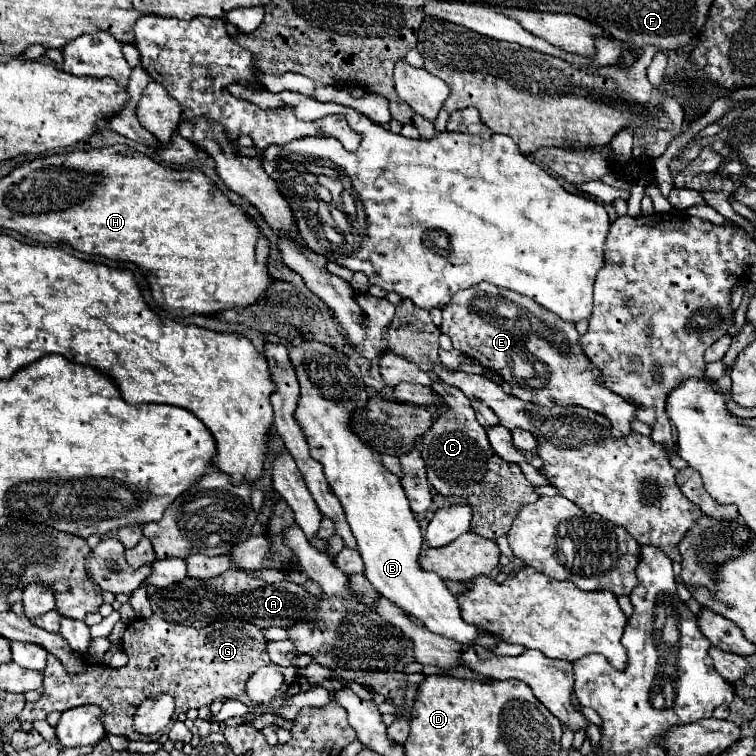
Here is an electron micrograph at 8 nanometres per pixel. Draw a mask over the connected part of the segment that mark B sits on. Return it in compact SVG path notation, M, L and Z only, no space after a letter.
M316 340L294 346L290 358L296 366L302 390L296 420L310 444L310 456L324 466L326 480L346 510L348 524L358 540L358 552L366 566L364 576L368 582L400 610L414 614L414 618L430 632L452 638L462 648L482 646L492 652L498 646L498 636L480 632L474 624L466 624L460 618L458 602L444 580L440 580L436 572L422 570L418 562L422 552L422 530L408 506L398 476L382 466L378 452L364 446L364 442L348 430L348 414L352 414L352 408L364 406L370 398L356 362L340 350Z

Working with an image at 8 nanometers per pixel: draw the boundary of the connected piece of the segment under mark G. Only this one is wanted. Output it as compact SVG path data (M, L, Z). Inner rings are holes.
M152 614L150 618L136 618L128 624L124 636L122 636L122 648L128 654L128 664L124 668L110 668L106 664L96 664L96 662L84 662L84 672L78 674L70 674L64 670L64 664L50 654L48 656L48 666L44 670L44 692L40 696L38 702L28 702L24 706L24 710L18 714L20 722L34 722L34 720L46 720L46 716L52 710L64 712L68 708L76 708L76 706L84 706L84 704L96 704L102 706L104 712L108 714L108 718L104 718L106 724L106 732L108 734L116 734L116 736L124 736L128 740L143 740L146 742L157 741L162 734L168 734L176 722L176 714L190 710L190 708L202 708L202 706L210 706L216 698L238 698L247 706L252 706L253 702L246 694L245 686L250 678L250 674L256 672L256 668L271 664L268 658L268 648L266 648L268 640L262 636L262 628L258 628L256 624L250 622L242 622L242 620L234 620L234 622L226 622L226 618L206 626L206 628L174 628L172 624L164 622L160 616ZM158 692L166 692L174 698L175 712L172 720L160 731L161 734L152 736L137 734L133 729L134 714L136 706L148 696L148 694L158 694Z

